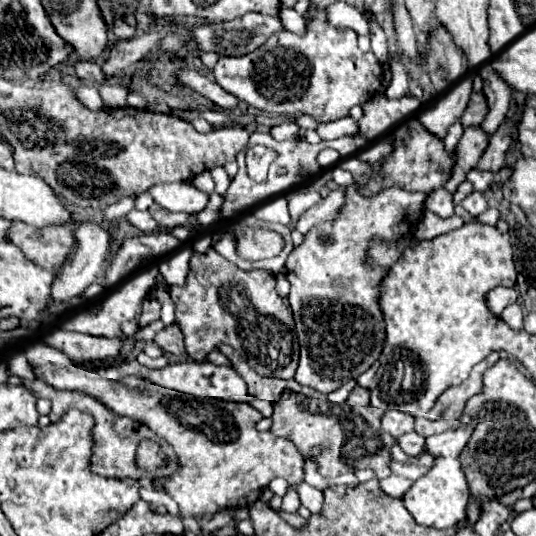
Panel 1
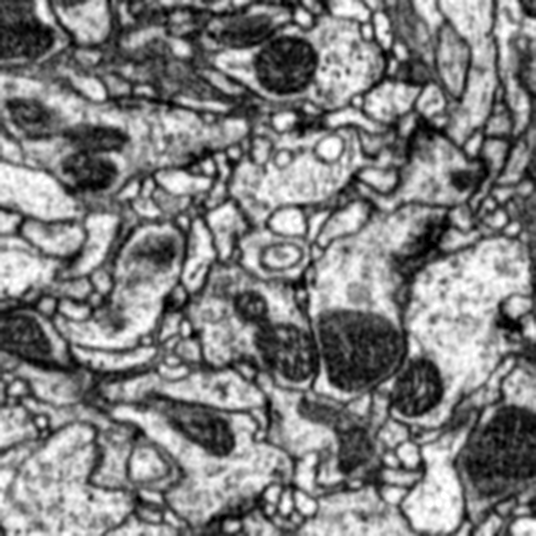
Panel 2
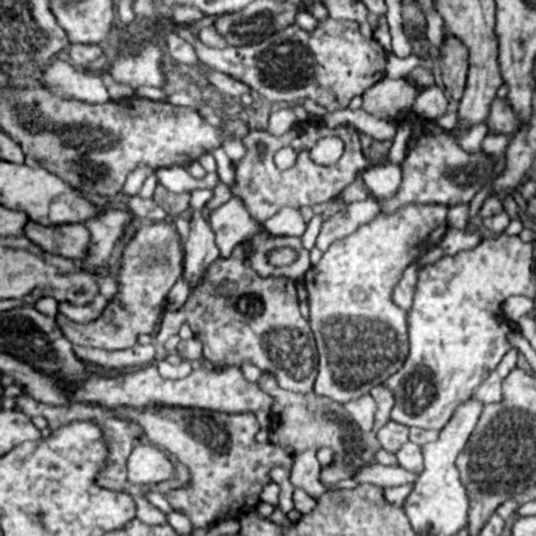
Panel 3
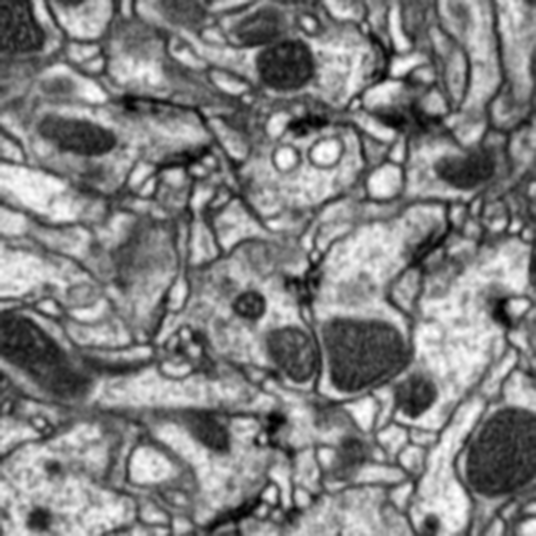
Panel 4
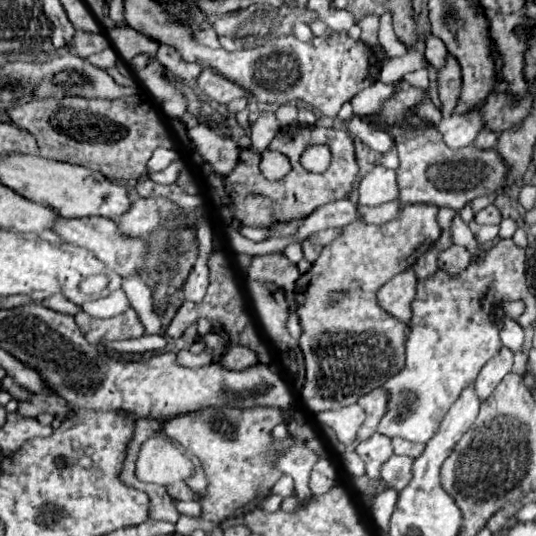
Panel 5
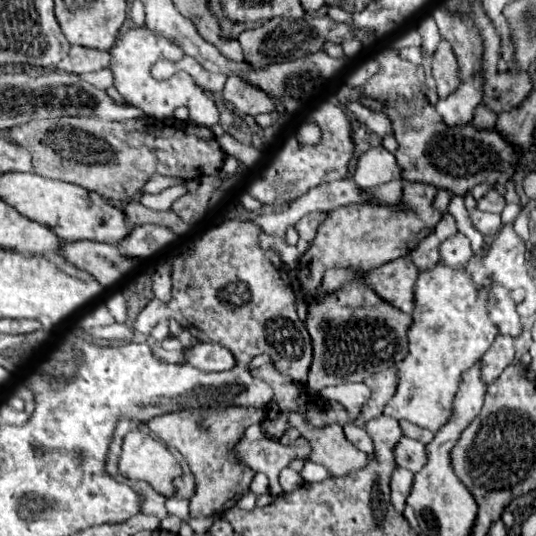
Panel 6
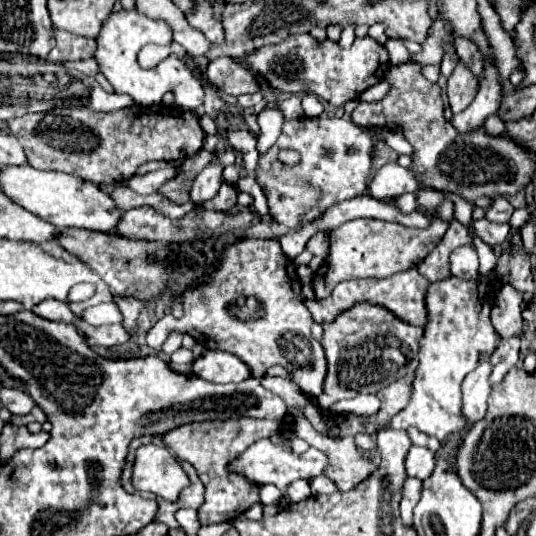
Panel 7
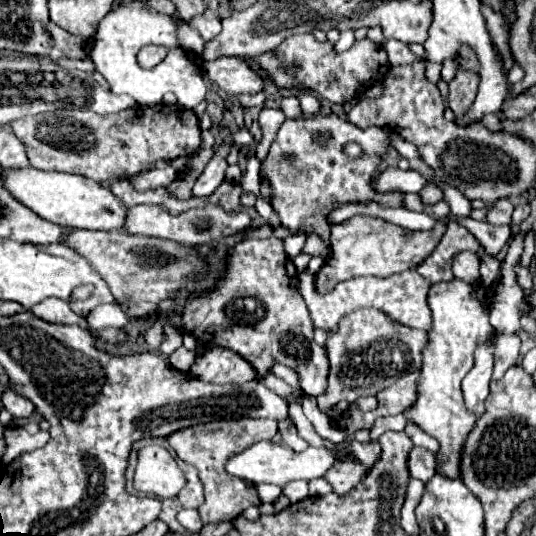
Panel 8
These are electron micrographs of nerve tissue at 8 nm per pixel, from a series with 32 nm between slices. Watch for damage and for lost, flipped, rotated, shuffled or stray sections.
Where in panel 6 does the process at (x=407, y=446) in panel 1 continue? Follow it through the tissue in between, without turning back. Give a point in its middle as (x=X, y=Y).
(x=411, y=453)

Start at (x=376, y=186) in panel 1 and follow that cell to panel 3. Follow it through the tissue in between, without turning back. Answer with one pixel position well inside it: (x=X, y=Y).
(x=437, y=172)

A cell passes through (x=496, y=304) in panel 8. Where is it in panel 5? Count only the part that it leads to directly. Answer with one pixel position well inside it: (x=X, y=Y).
(x=512, y=335)

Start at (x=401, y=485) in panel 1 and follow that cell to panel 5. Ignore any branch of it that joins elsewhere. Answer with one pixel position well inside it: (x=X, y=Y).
(x=385, y=504)

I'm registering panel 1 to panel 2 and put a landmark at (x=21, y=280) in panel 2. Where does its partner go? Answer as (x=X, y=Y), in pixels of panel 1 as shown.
(x=21, y=296)

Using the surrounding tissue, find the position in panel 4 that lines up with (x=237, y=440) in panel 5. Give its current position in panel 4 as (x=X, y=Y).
(x=225, y=447)

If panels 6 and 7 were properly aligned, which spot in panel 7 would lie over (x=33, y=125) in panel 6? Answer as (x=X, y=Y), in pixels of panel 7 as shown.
(x=25, y=116)

